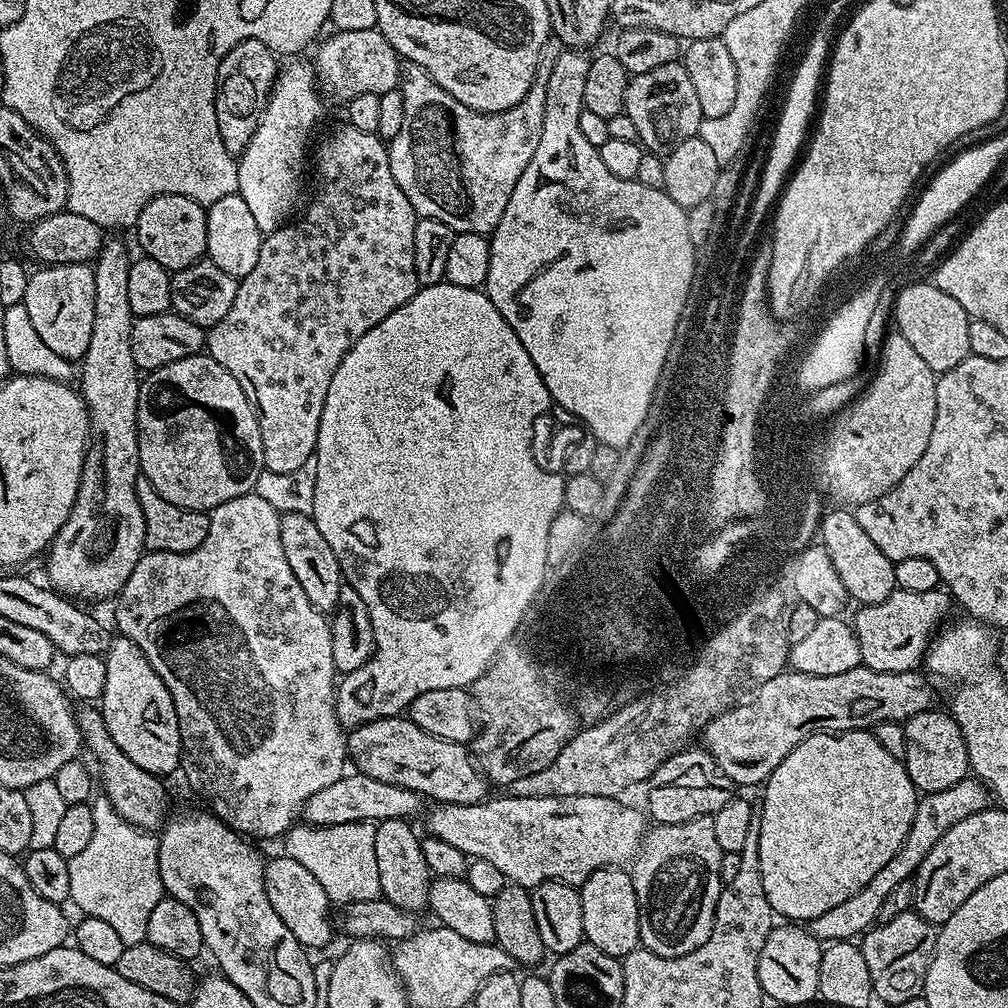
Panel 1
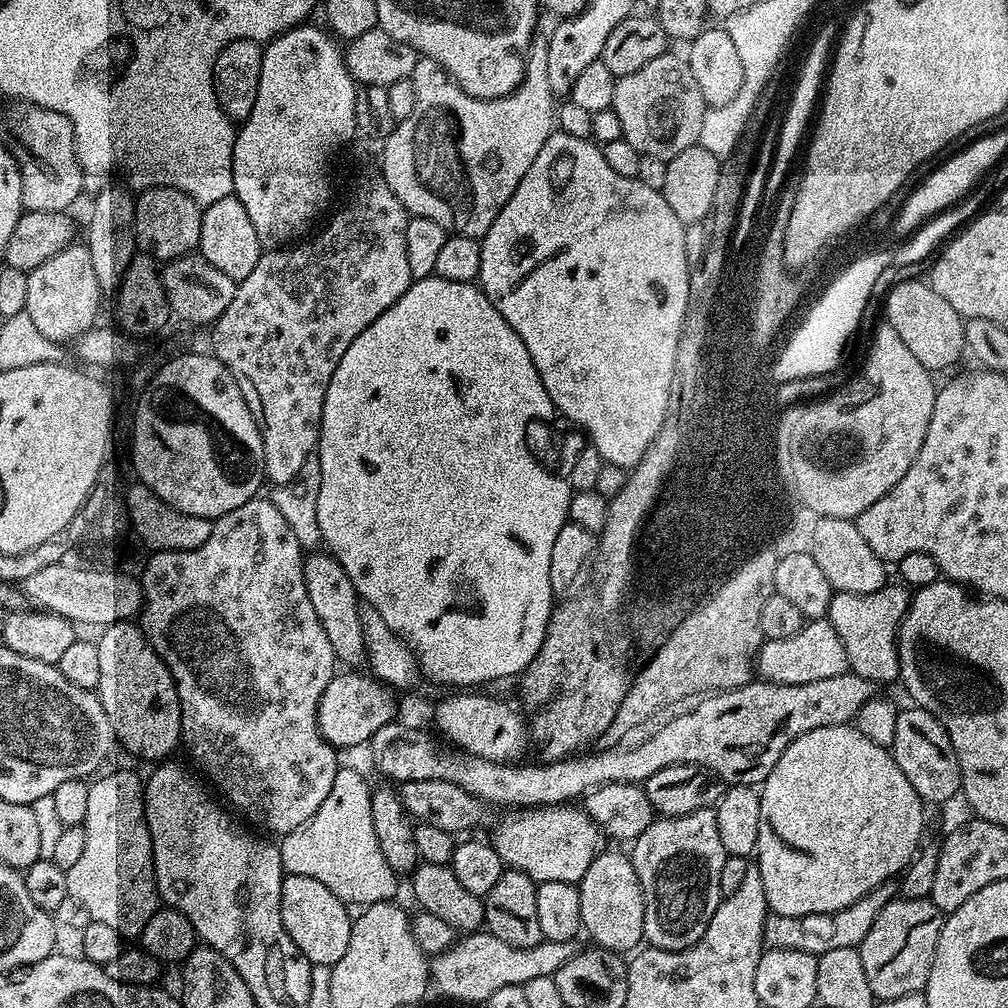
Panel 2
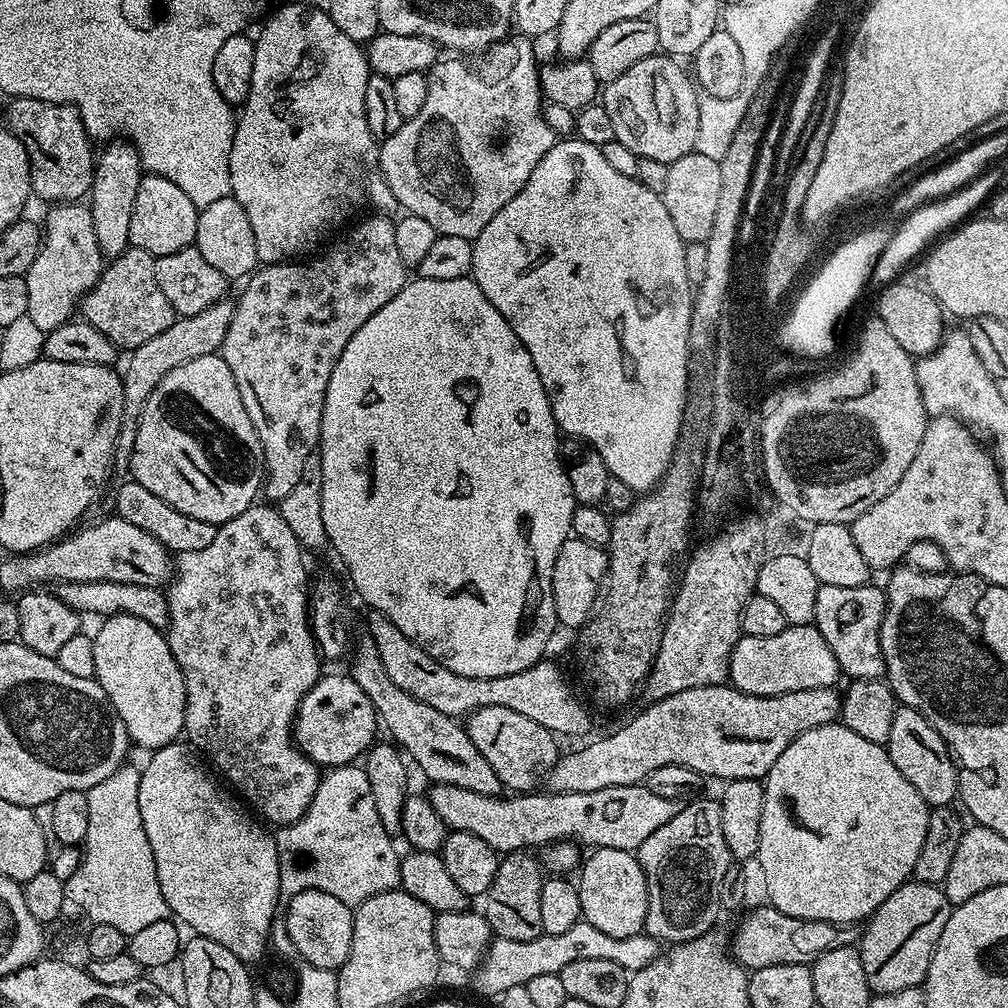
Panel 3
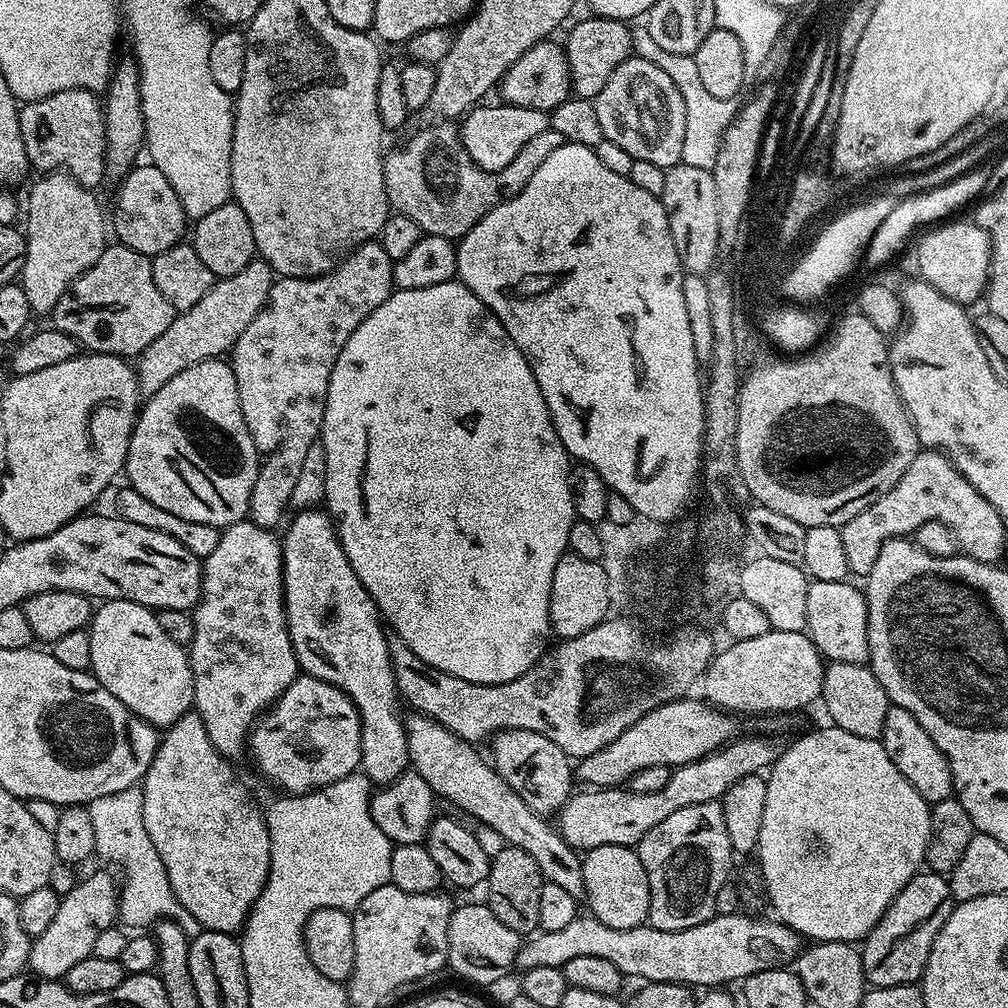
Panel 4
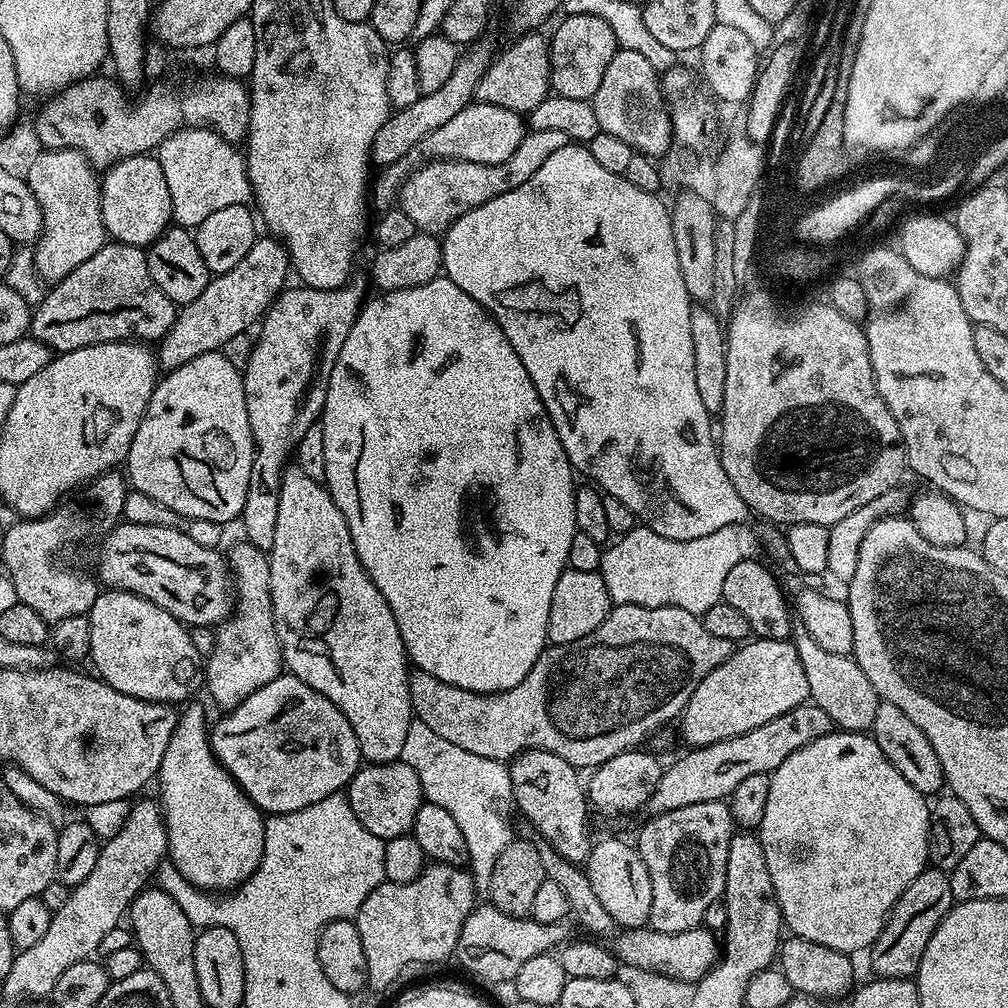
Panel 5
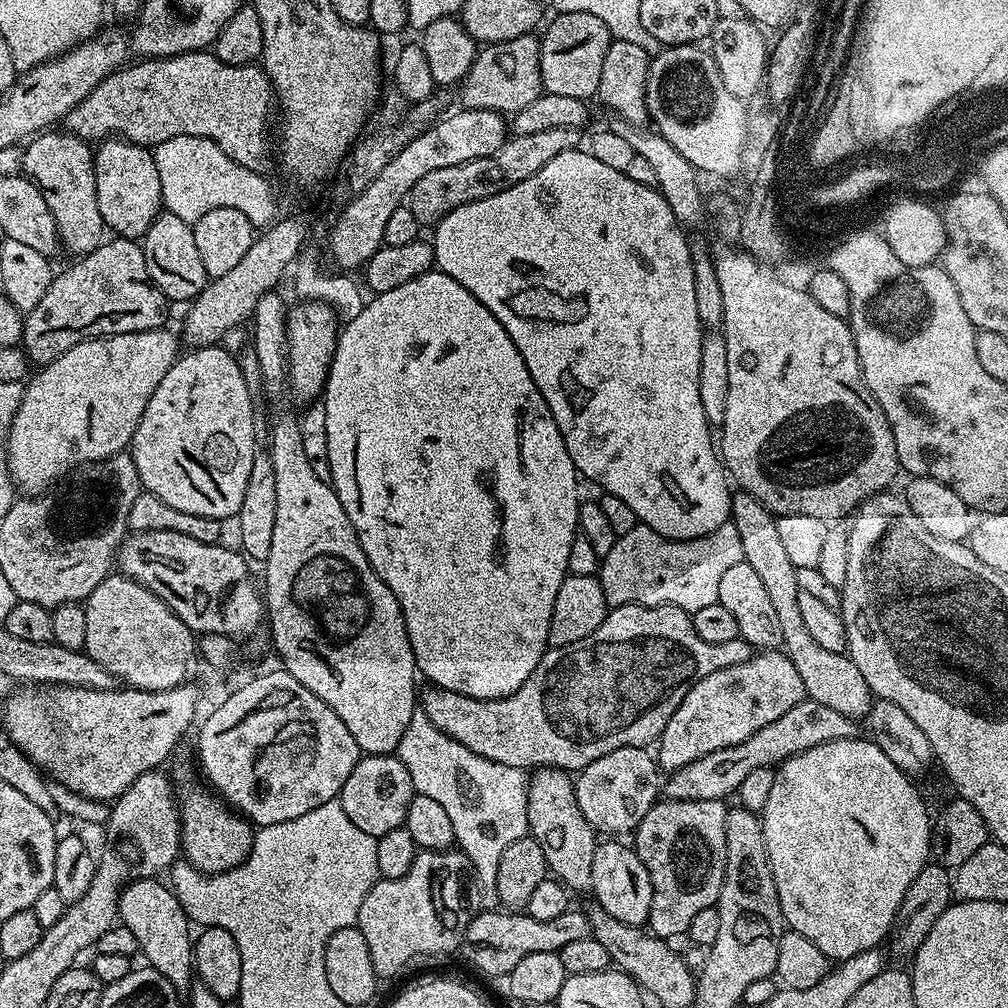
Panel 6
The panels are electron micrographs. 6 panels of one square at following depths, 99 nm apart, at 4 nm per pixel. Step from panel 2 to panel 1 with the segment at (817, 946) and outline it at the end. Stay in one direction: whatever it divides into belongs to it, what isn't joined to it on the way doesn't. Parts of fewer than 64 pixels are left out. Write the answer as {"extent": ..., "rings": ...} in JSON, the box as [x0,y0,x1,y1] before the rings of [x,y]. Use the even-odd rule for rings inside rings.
{"extent":[807,778,989,942],"rings":[[[975,778],[954,782],[954,786],[950,786],[947,790],[923,793],[916,802],[914,822],[910,822],[910,834],[906,834],[906,842],[902,842],[898,854],[894,854],[894,858],[890,858],[890,862],[886,862],[886,866],[882,866],[882,870],[878,870],[878,874],[874,874],[874,878],[870,878],[870,882],[866,882],[862,890],[858,890],[858,894],[846,898],[846,902],[834,906],[834,910],[826,910],[826,914],[818,914],[818,918],[807,921],[808,931],[821,942],[855,941],[863,937],[864,933],[879,921],[882,902],[886,902],[887,896],[897,886],[907,884],[915,877],[926,854],[930,854],[934,842],[938,842],[938,838],[942,838],[942,834],[946,834],[950,826],[962,822],[962,818],[970,814],[978,814],[989,807],[989,804],[988,789]]]}

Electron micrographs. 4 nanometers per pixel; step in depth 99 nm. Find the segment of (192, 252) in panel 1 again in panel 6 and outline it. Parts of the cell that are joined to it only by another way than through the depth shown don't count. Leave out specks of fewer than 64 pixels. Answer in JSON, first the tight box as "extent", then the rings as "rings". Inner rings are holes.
{"extent":[95,138,162,241],"rings":[[[109,138],[95,149],[96,193],[98,194],[98,214],[102,214],[105,229],[112,228],[117,237],[139,241],[150,230],[154,218],[162,211],[162,178],[158,178],[156,157],[145,145],[132,144],[129,140]]]}

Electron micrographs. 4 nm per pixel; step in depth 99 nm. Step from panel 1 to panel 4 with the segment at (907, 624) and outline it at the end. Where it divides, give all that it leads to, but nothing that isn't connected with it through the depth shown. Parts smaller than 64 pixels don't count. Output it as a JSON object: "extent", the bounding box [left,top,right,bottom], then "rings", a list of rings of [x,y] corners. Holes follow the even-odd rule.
{"extent":[806,580,868,664],"rings":[[[812,580],[806,590],[806,631],[828,662],[868,664],[868,607],[864,593],[848,580]]]}

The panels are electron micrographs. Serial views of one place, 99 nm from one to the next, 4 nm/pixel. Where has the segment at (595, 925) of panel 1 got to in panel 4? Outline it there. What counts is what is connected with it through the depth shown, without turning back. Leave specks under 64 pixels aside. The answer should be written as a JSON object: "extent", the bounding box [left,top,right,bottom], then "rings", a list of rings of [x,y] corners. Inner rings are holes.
{"extent":[582,846,650,930],"rings":[[[598,846],[587,849],[582,856],[584,900],[587,911],[606,922],[614,930],[630,930],[641,927],[647,921],[650,910],[650,882],[640,861],[640,855],[632,846]]]}

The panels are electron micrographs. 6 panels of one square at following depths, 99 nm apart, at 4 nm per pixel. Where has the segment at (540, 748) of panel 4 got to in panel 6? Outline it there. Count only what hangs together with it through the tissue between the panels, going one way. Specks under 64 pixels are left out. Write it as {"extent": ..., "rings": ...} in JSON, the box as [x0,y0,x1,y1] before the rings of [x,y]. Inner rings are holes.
{"extent":[528,768,597,893],"rings":[[[538,768],[528,776],[528,830],[546,854],[549,873],[559,880],[569,893],[592,891],[592,867],[597,833],[578,810],[573,777],[562,768]]]}

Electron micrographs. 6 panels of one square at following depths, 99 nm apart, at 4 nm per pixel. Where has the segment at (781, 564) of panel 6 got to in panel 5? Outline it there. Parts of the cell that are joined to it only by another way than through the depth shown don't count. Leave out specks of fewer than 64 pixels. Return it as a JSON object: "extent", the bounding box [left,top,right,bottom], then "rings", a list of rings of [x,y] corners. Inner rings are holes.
{"extent":[790,627,882,733],"rings":[[[793,627],[790,637],[798,650],[798,658],[802,658],[802,668],[806,670],[806,684],[811,703],[822,706],[826,714],[830,714],[833,725],[845,732],[867,733],[874,722],[874,714],[878,714],[878,706],[882,703],[880,695],[870,686],[870,678],[862,674],[851,655],[830,654],[830,650],[822,650],[808,631],[802,627]]]}

